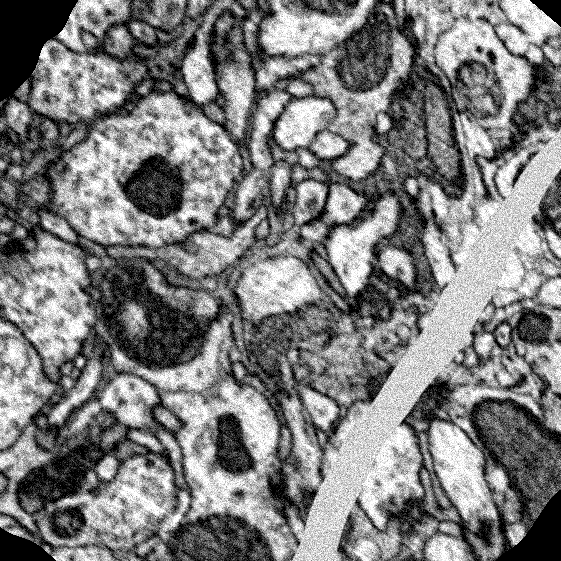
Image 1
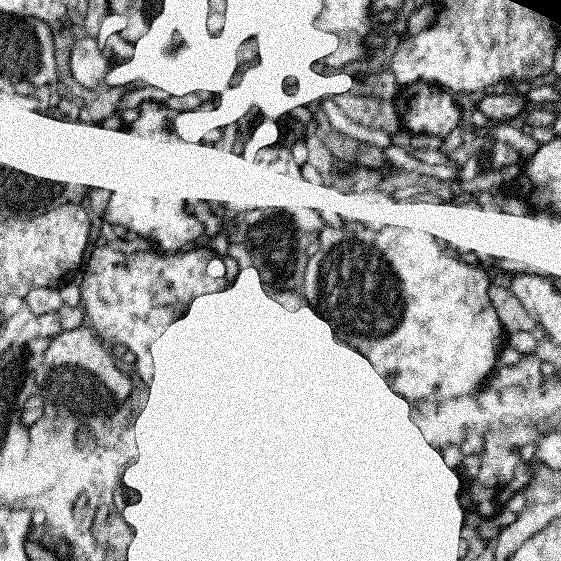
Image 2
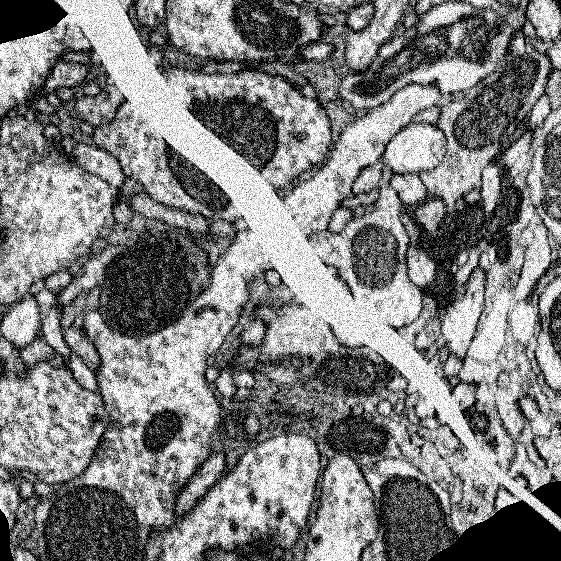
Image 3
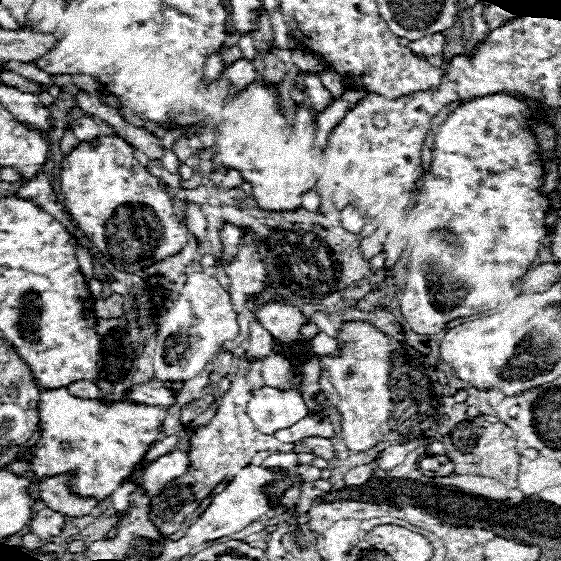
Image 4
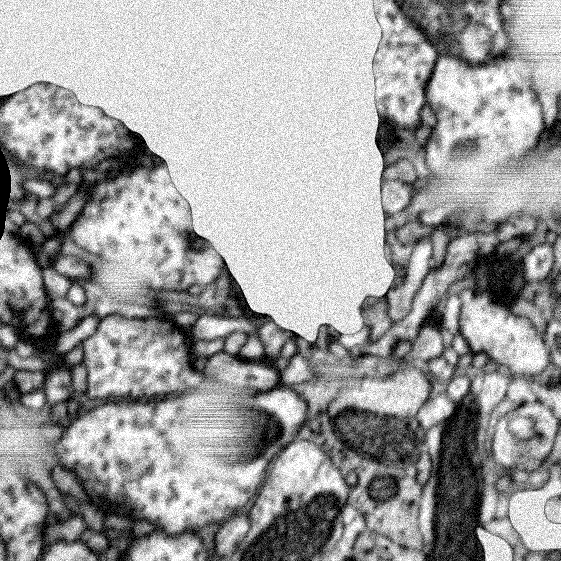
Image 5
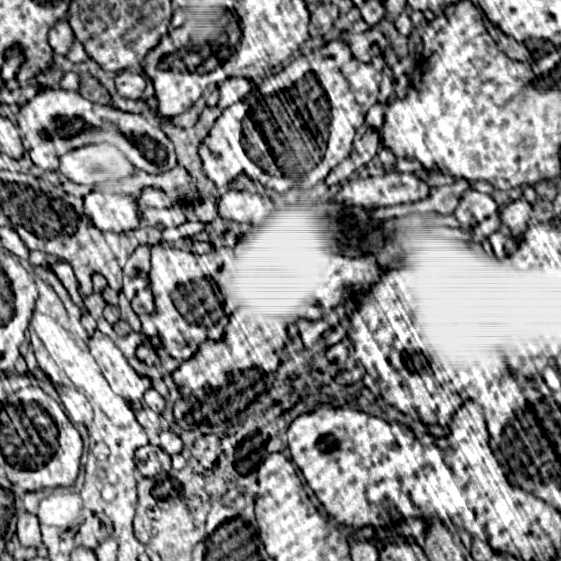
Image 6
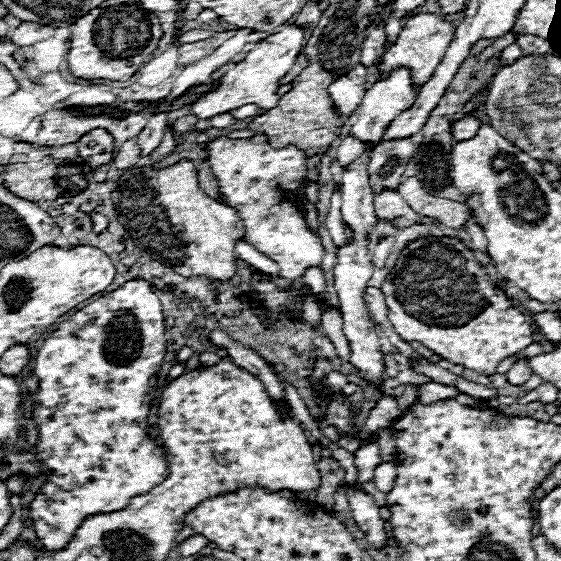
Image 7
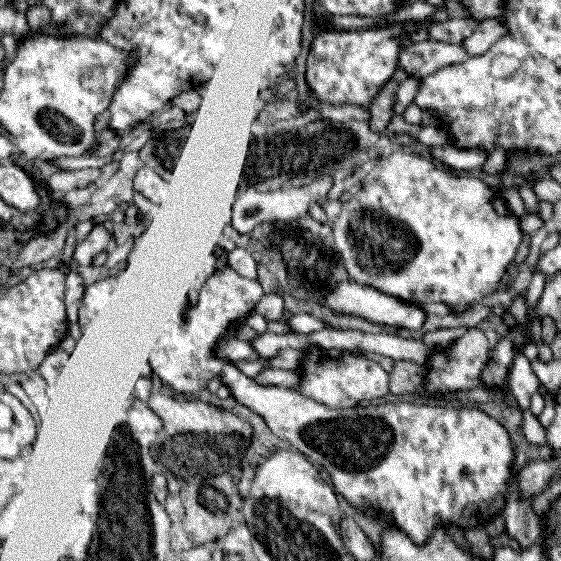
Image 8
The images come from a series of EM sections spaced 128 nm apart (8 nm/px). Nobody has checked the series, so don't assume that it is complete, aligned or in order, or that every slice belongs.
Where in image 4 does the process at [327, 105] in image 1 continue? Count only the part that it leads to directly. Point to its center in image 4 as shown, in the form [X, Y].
[155, 478]

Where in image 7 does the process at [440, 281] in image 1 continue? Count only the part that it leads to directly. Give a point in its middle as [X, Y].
[255, 81]

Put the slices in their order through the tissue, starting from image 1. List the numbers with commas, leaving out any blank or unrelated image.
1, 3, 6, 7, 4, 5, 8, 2

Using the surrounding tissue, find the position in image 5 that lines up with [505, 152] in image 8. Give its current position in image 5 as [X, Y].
[74, 145]

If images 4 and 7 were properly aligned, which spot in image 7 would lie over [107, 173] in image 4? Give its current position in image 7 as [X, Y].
[485, 342]

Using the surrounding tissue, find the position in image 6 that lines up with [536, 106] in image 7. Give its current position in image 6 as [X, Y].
[113, 20]

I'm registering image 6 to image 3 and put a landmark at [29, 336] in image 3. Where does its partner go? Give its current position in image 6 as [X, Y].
[510, 230]

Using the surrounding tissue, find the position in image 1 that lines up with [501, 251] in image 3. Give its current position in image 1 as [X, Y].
[439, 158]

